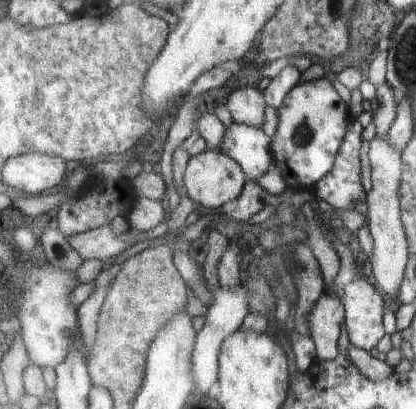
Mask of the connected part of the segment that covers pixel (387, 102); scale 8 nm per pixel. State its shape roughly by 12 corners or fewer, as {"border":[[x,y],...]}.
{"border":[[387,80],[376,87],[380,107],[373,115],[377,137],[397,122],[400,99]]}

